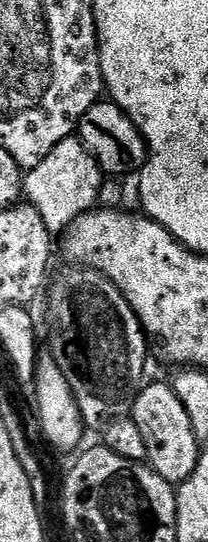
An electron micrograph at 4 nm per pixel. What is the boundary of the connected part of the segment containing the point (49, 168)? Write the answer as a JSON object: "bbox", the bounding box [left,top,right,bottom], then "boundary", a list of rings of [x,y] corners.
{"bbox":[23,138,103,233],"boundary":[[[80,138],[65,139],[39,166],[28,168],[23,179],[23,195],[28,206],[34,207],[43,217],[43,225],[51,233],[63,233],[80,215],[98,206],[103,182],[101,166],[93,160]]]}

